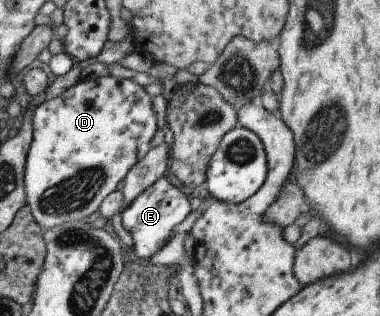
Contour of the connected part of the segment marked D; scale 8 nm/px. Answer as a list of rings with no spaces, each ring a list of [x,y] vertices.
[[[119,77],[77,80],[60,95],[41,102],[31,115],[31,141],[22,177],[25,205],[35,223],[45,230],[95,216],[101,201],[115,191],[117,183],[150,150],[149,144],[156,127],[151,94],[132,80]]]

